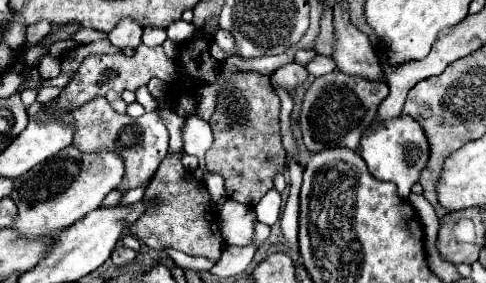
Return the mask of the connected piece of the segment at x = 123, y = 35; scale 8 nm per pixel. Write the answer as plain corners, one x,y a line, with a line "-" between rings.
120,21
116,25
116,31
108,33
108,39
118,47
118,49
136,49
142,45
142,27
136,21

